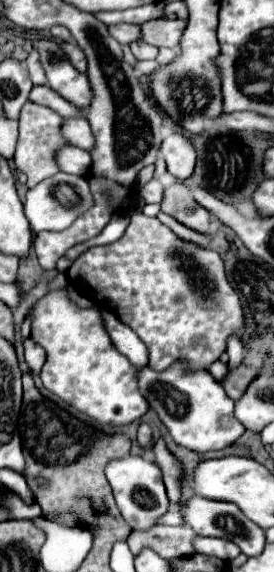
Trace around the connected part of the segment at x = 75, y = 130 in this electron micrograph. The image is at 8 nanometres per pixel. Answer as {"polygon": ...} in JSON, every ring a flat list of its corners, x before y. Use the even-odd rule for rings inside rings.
{"polygon":[[64,118,62,126,60,126,60,134,68,144,78,146,82,150,90,150,94,144,90,126,84,118]]}

